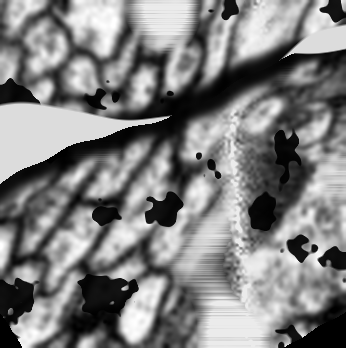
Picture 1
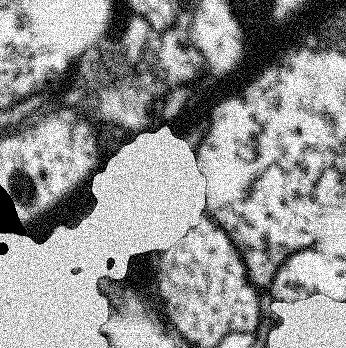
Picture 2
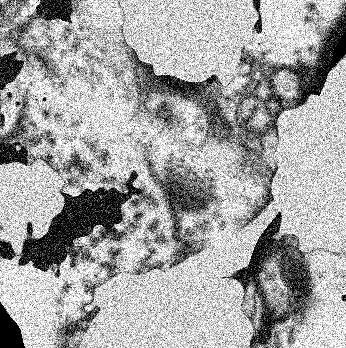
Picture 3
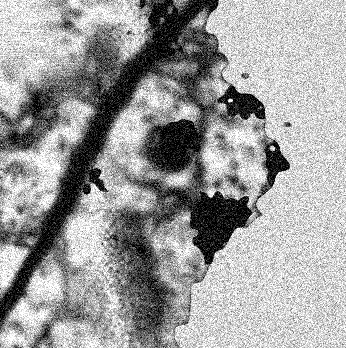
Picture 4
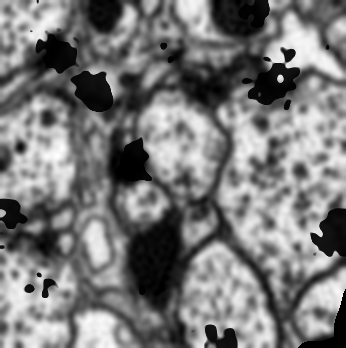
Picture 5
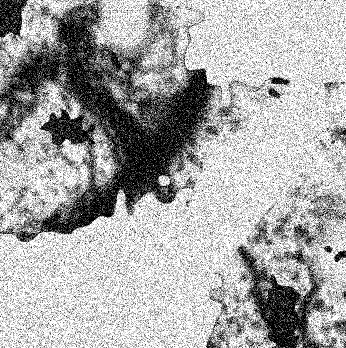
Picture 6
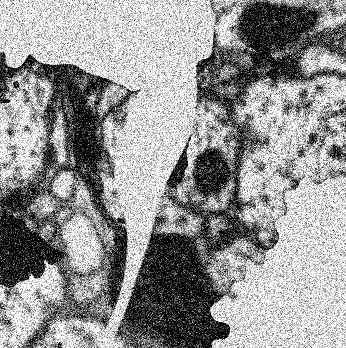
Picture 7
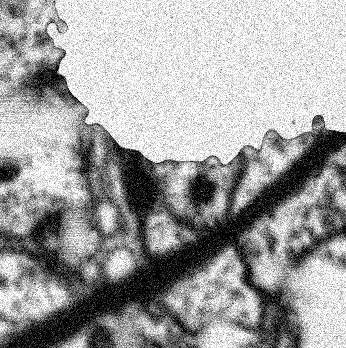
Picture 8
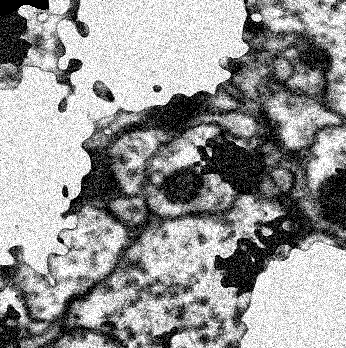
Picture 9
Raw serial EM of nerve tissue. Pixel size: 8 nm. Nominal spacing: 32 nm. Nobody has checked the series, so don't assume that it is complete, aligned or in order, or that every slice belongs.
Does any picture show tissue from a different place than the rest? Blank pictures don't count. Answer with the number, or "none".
1

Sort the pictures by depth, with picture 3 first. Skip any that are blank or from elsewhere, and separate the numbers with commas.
3, 6, 4, 7, 9, 8, 2, 5

